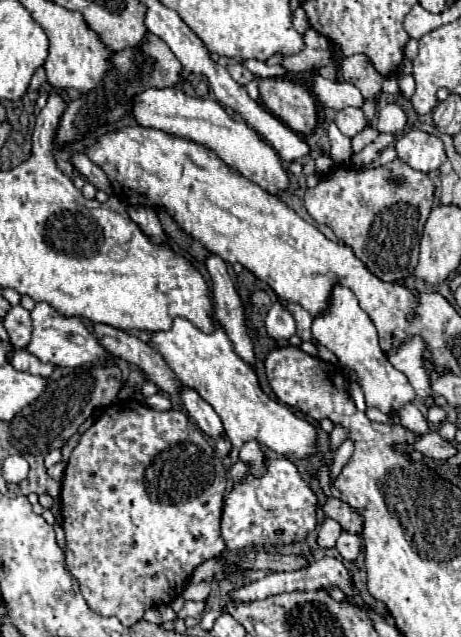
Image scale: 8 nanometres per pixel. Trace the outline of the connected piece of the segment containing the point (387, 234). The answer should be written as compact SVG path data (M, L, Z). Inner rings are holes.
M397 158L391 164L365 170L357 170L353 166L337 166L325 174L315 188L305 192L305 208L315 222L329 226L339 242L353 248L353 254L367 266L371 274L383 282L399 282L411 276L417 266L423 224L433 208L433 192L435 184L425 172L417 172Z

